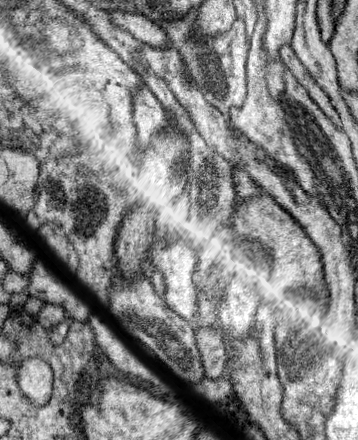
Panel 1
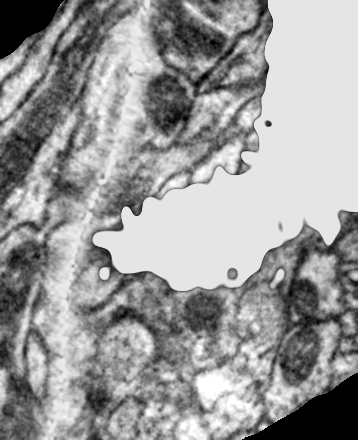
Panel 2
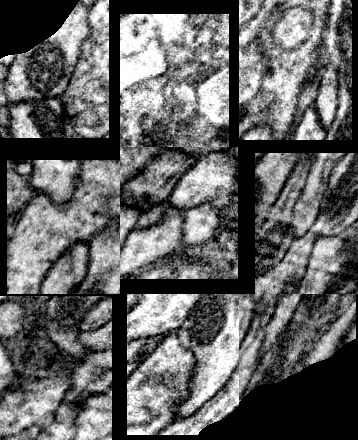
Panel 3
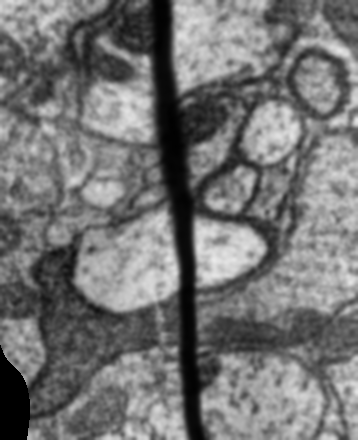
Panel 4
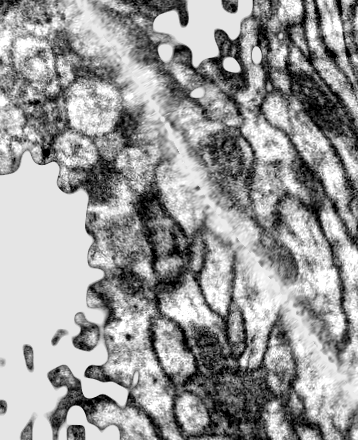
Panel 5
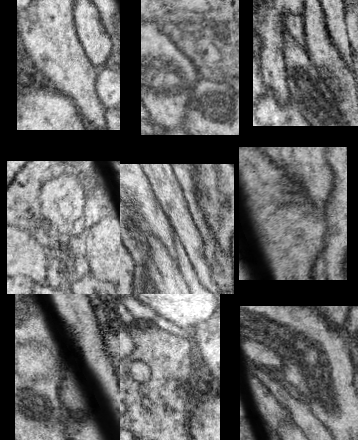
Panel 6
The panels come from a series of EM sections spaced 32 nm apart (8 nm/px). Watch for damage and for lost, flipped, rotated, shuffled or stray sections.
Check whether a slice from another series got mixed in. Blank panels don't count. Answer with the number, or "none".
4

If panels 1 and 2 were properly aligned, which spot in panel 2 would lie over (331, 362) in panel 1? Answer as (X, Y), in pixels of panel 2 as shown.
(186, 7)

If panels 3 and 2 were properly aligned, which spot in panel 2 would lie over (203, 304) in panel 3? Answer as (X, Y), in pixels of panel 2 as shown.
(177, 117)

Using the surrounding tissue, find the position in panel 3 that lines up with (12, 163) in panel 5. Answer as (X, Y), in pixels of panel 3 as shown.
(133, 51)

